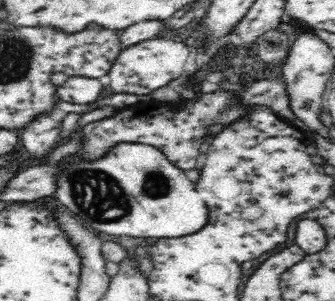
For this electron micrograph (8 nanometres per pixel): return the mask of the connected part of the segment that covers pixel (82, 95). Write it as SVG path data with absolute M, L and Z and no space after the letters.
M69 75L62 86L57 86L59 98L73 104L91 104L105 94L106 90L97 78Z

